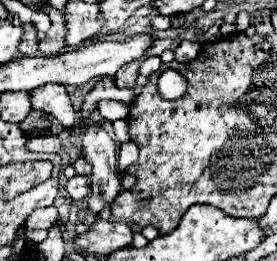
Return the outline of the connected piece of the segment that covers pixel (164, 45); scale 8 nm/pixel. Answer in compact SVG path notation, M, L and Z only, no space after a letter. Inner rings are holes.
M159 40L155 48L147 50L145 57L159 56L163 50L175 50L179 46L179 40Z

